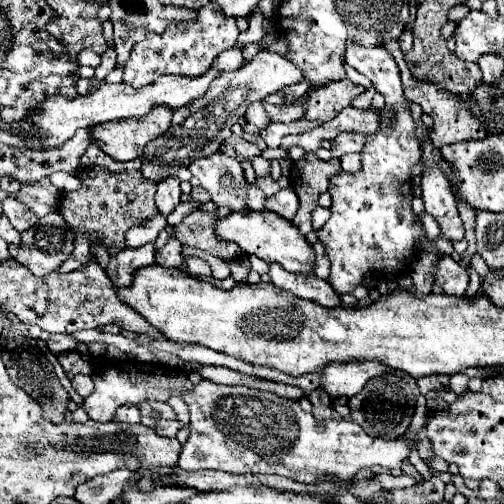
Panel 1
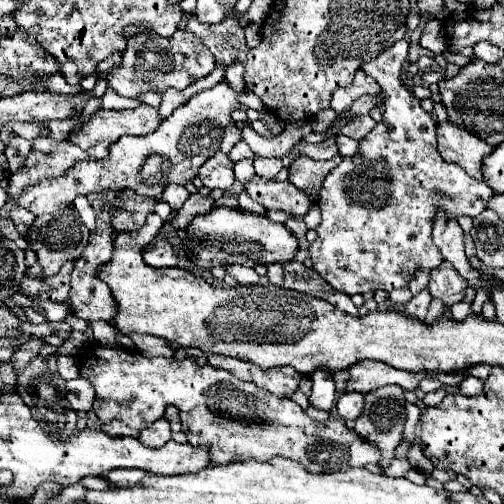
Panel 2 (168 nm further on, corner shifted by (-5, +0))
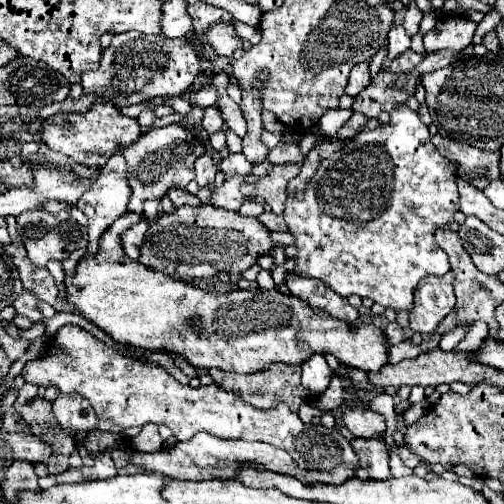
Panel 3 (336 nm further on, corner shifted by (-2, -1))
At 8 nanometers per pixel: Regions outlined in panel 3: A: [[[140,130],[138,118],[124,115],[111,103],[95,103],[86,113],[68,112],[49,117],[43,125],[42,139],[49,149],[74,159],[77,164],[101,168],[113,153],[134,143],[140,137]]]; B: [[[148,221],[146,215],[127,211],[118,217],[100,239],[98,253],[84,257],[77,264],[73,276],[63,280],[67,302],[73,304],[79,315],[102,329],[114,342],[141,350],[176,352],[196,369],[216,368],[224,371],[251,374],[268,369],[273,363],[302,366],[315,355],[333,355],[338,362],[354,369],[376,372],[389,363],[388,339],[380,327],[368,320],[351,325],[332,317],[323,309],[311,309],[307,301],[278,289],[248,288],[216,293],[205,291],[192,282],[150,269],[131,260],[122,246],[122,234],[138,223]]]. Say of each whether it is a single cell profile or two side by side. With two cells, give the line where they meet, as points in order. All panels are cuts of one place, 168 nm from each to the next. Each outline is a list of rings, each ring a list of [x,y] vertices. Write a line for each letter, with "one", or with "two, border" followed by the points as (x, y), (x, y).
A: one
B: one

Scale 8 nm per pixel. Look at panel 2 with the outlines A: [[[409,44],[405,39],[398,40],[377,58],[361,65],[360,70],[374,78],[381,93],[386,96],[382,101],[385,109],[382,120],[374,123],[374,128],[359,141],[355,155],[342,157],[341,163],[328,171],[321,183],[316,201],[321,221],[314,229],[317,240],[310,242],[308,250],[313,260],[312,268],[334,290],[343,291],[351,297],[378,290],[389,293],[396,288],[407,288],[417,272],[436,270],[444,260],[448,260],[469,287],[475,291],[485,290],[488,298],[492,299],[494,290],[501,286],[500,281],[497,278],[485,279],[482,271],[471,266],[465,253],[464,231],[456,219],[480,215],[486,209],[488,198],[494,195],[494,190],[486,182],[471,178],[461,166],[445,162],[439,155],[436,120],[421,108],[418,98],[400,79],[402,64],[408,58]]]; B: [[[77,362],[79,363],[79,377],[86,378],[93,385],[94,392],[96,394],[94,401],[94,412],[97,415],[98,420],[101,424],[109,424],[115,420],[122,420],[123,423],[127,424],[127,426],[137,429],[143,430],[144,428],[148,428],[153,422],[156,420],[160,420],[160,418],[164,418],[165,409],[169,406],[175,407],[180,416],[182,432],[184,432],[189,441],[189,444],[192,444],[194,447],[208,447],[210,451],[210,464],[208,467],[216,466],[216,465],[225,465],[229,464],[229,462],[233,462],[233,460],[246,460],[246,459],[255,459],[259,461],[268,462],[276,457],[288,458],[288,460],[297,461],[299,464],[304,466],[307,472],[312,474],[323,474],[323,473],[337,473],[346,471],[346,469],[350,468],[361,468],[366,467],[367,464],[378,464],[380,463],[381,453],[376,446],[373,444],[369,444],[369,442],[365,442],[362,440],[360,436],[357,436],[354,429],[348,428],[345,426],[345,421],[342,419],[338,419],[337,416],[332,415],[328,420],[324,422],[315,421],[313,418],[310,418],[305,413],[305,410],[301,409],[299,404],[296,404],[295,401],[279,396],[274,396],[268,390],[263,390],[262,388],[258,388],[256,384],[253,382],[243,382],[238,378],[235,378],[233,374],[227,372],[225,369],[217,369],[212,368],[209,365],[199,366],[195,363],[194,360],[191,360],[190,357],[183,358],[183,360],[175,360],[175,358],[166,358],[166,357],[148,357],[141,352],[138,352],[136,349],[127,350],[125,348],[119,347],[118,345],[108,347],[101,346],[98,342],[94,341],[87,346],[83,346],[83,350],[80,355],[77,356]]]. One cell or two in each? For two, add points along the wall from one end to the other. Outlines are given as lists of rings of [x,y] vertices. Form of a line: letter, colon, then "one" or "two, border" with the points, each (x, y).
A: two, border (455, 219), (440, 212), (435, 217), (431, 228), (431, 239), (444, 259)
B: one

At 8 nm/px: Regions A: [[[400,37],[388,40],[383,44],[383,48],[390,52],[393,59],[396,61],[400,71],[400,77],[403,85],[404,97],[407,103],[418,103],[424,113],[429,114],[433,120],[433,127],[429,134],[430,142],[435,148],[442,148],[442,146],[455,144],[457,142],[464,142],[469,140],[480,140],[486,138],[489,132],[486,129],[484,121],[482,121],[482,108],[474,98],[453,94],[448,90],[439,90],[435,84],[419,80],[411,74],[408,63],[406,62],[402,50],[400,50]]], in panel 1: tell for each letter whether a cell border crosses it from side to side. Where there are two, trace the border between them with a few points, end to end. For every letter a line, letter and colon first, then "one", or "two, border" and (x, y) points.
A: one

